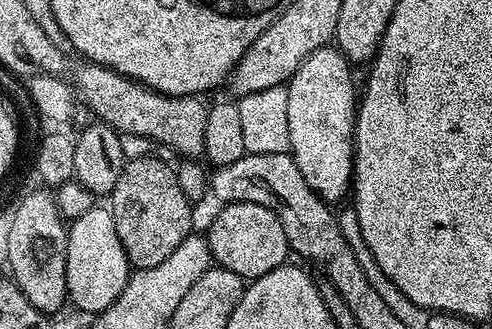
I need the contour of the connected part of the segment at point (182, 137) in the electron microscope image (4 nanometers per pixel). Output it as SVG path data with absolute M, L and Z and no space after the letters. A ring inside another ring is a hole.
M79 60L79 65L70 69L69 80L77 94L86 99L87 105L103 125L111 125L119 134L131 133L137 137L147 137L151 143L158 141L170 149L182 153L183 158L198 159L205 154L204 130L207 123L207 106L202 105L203 98L165 97L130 77L120 75L94 61Z

